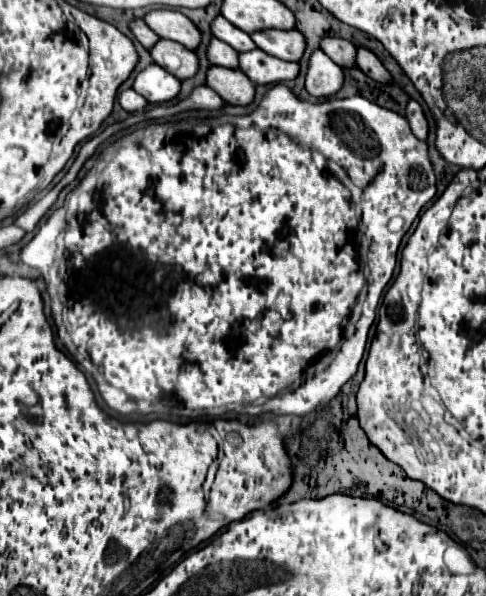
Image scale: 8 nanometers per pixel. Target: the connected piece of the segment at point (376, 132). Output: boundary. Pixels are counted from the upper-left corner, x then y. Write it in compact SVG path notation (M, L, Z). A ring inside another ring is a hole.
M276 84L264 94L260 106L246 116L223 114L208 120L188 118L178 122L150 122L136 128L132 134L126 134L120 140L107 145L95 158L92 169L66 196L64 206L55 209L47 221L40 226L36 236L20 250L20 260L39 270L46 284L51 281L56 282L58 290L66 296L62 322L68 334L72 336L72 342L76 344L78 352L84 356L90 356L90 362L108 380L106 382L98 372L92 374L98 384L100 396L118 414L130 416L136 412L138 414L162 412L168 416L182 416L195 420L195 417L203 416L203 413L205 417L216 418L226 412L237 416L260 416L270 412L276 416L290 414L290 416L302 418L326 406L340 392L340 388L356 374L364 354L368 330L376 316L380 294L384 286L390 282L396 268L398 246L404 234L408 232L408 228L412 226L412 222L416 220L416 216L420 214L420 210L434 198L434 194L436 194L436 178L434 178L432 164L428 160L428 146L426 142L418 140L410 132L410 126L404 116L392 110L386 110L362 96L350 96L344 100L328 98L324 102L308 102L296 96L286 84ZM361 199L364 200L362 219L360 203L358 203ZM290 210L294 210L294 254L290 254ZM360 262L368 264L370 268L366 300L364 300L362 316L356 324L356 332L350 338L342 340L344 328L352 318L354 306L358 304L358 294L362 292L366 284L366 274ZM136 276L142 276L142 280L146 276L146 282L124 282L128 278L134 280ZM334 348L338 348L338 352L334 360L330 362L330 366L322 372L310 374L310 366L314 364L314 358L318 358L318 354L332 352ZM118 388L124 390L134 400L130 400Z

